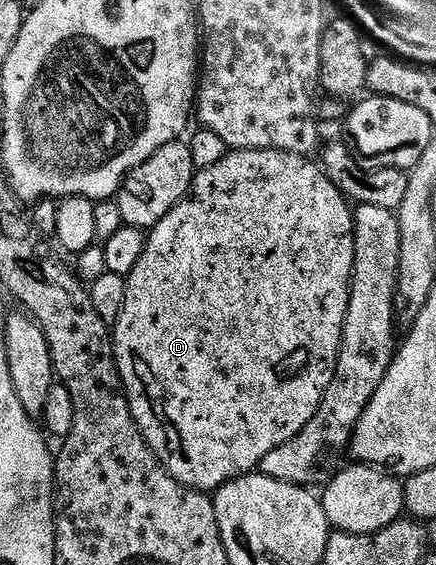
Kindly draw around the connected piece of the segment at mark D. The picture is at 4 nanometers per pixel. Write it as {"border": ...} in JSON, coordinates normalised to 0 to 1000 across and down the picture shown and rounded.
{"border":[[[530,265],[521,269],[502,287],[484,296],[459,299],[450,306],[443,320],[436,324],[438,345],[413,349],[411,358],[358,400],[344,402],[342,412],[333,421],[328,448],[305,471],[300,483],[289,487],[287,497],[291,508],[282,524],[282,542],[273,547],[268,561],[259,570],[259,604],[275,611],[271,632],[271,648],[282,660],[282,671],[291,680],[321,676],[323,681],[337,683],[337,692],[328,697],[328,719],[314,715],[300,719],[300,735],[310,738],[310,749],[328,763],[328,775],[346,789],[349,800],[365,811],[365,819],[376,825],[404,850],[427,860],[440,860],[447,867],[468,871],[491,871],[511,858],[525,846],[537,846],[560,835],[576,835],[601,819],[603,811],[626,791],[642,788],[670,775],[722,738],[725,726],[732,724],[743,710],[741,681],[750,676],[750,660],[761,660],[771,646],[782,607],[787,604],[787,568],[796,558],[796,540],[805,522],[805,476],[814,465],[814,389],[810,384],[807,366],[798,352],[789,350],[782,338],[750,317],[729,292],[713,288],[711,278],[690,273],[665,273],[661,265]]]}

